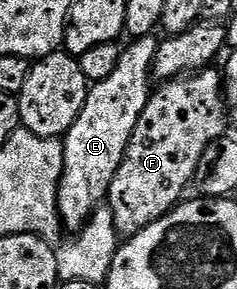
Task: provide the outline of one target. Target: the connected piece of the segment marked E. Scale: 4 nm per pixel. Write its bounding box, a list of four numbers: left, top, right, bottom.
[58,38,159,232]

